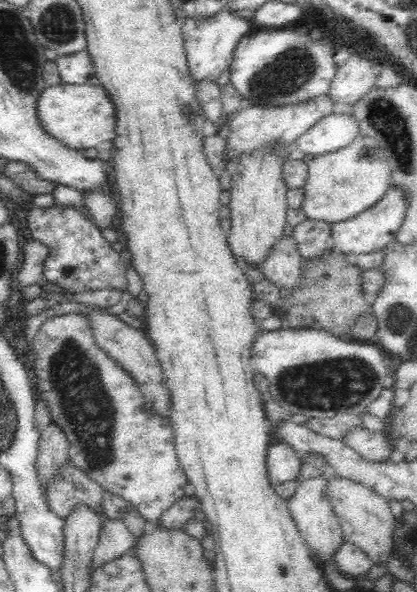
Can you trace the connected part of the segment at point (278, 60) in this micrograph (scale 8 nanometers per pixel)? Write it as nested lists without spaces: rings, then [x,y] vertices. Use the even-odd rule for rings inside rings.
[[[268,29],[268,31],[258,31],[254,35],[249,33],[240,39],[232,53],[232,63],[228,67],[229,83],[244,100],[250,101],[252,106],[284,107],[284,105],[308,103],[329,91],[338,68],[333,58],[336,52],[337,49],[332,41],[324,37],[320,39],[314,33],[294,33],[290,29]]]

